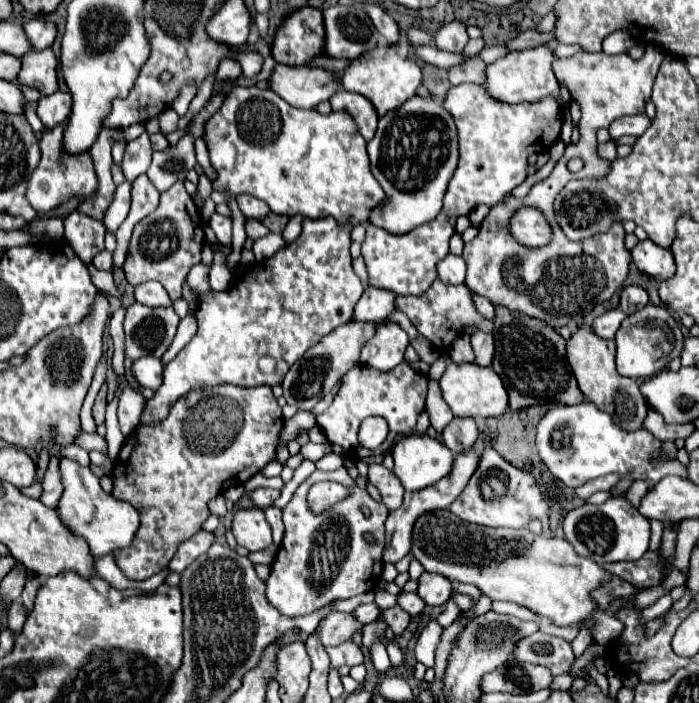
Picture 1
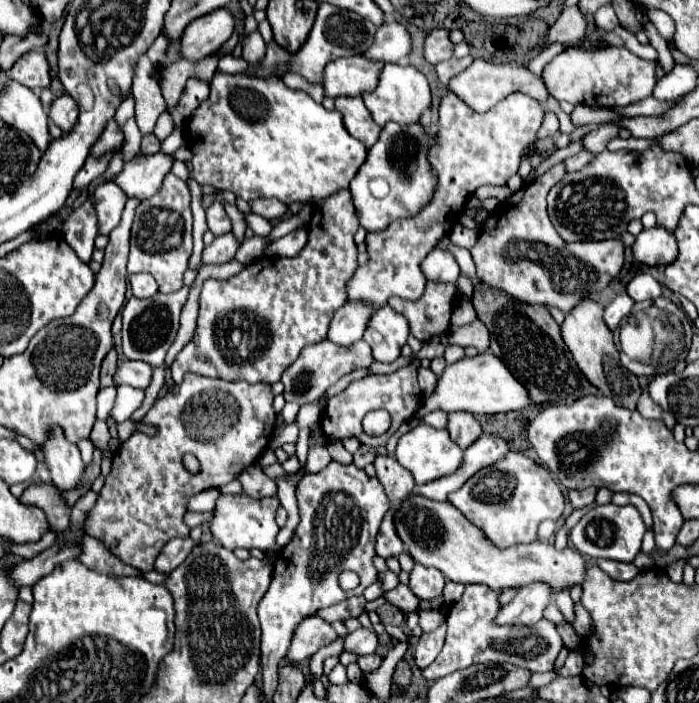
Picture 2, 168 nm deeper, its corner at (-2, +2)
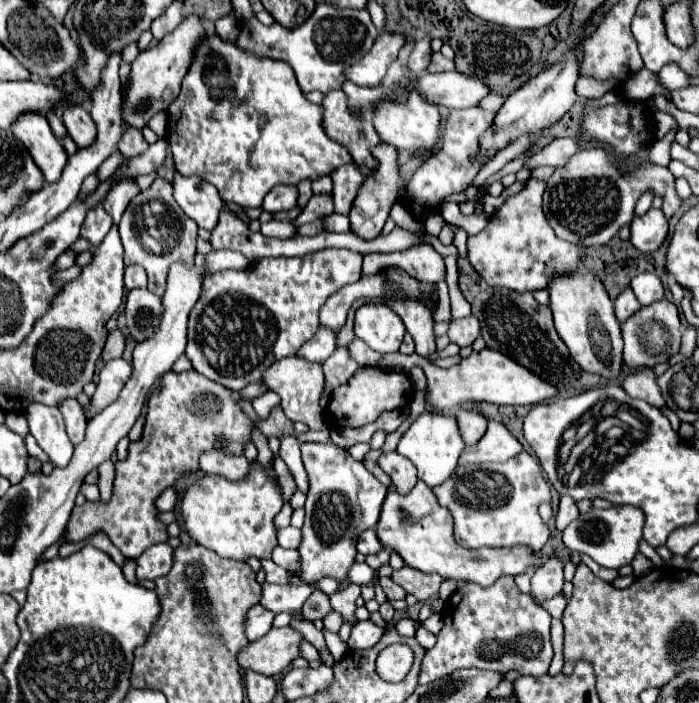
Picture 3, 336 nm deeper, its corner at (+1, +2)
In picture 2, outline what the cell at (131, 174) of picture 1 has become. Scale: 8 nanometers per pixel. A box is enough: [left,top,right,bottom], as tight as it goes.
[132,56,166,136]

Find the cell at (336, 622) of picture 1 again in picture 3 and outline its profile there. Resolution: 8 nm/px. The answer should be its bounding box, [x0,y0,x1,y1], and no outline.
[237,626,301,676]

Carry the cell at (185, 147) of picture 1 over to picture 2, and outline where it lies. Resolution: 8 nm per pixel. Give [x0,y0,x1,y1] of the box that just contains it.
[116,152,174,198]

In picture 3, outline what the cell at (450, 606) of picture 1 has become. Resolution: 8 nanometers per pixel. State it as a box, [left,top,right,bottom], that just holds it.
[416,622,436,650]

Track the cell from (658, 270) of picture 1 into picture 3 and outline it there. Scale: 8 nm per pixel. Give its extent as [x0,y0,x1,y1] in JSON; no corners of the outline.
[631,208,667,252]

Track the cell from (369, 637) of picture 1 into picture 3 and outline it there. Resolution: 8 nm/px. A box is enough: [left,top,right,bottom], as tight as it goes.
[302,591,331,622]

